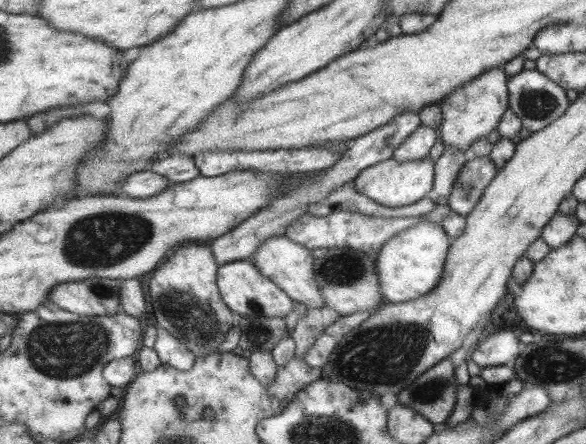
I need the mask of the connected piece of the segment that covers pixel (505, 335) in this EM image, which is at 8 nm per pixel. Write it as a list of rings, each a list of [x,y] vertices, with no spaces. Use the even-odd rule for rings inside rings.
[[[498,331],[496,335],[490,335],[482,340],[476,350],[470,352],[468,359],[472,359],[481,368],[494,367],[512,363],[520,353],[520,341],[514,335],[514,331]]]

